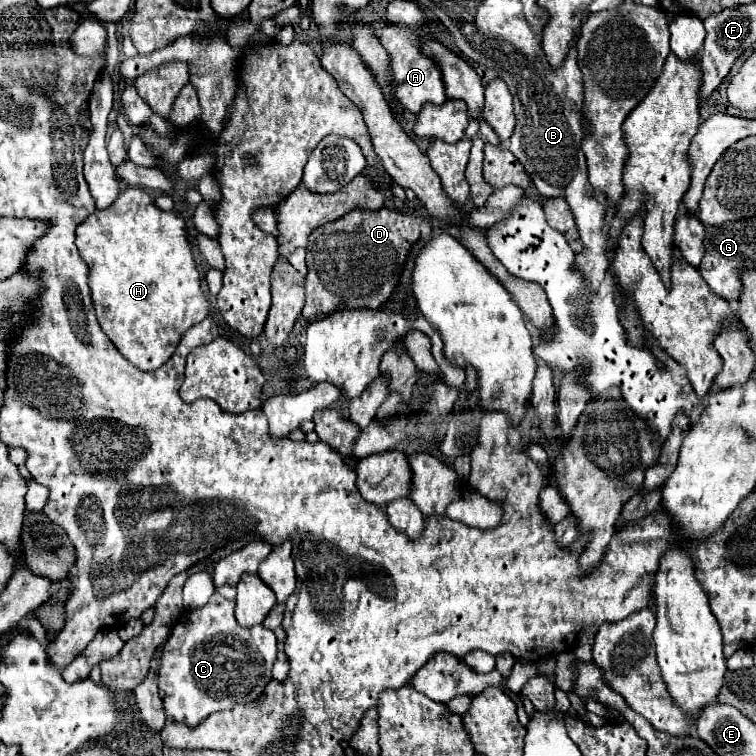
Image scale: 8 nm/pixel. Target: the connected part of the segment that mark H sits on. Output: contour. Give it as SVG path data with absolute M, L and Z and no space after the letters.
M127 187L123 189L117 199L105 207L105 209L97 209L95 213L91 213L79 227L77 227L77 241L75 241L83 261L87 263L89 267L89 287L91 287L91 295L93 295L93 305L95 305L95 311L97 311L97 319L99 319L99 325L101 329L105 331L105 335L111 339L111 343L119 349L119 353L129 361L133 363L137 369L141 371L153 371L157 367L161 367L165 361L171 359L171 355L175 353L179 341L181 341L181 335L201 323L207 315L209 315L209 303L201 291L201 285L199 285L199 271L195 267L195 259L193 259L193 253L191 253L191 245L187 241L187 233L185 233L185 221L175 213L175 211L161 211L155 201L151 199L151 195L147 195L143 189L139 187Z

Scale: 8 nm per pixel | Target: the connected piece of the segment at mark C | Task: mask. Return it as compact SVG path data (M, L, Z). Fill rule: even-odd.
M213 593L207 605L181 613L163 645L159 689L165 693L163 709L167 719L193 729L215 711L257 699L271 681L275 655L275 633L263 625L241 627L235 619L235 601Z

